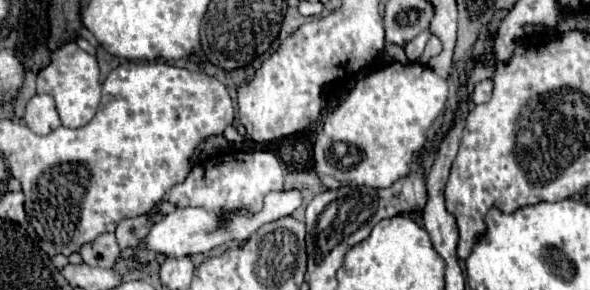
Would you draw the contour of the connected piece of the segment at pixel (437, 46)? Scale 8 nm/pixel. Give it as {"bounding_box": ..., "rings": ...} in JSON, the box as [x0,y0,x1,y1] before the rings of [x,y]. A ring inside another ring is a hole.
{"bounding_box":[418,36,442,64],"rings":[[[432,36],[432,38],[428,40],[428,44],[426,44],[424,54],[418,58],[418,62],[420,62],[420,64],[428,64],[428,60],[430,60],[432,56],[438,56],[440,52],[442,52],[442,42],[440,42],[436,36]]]}

